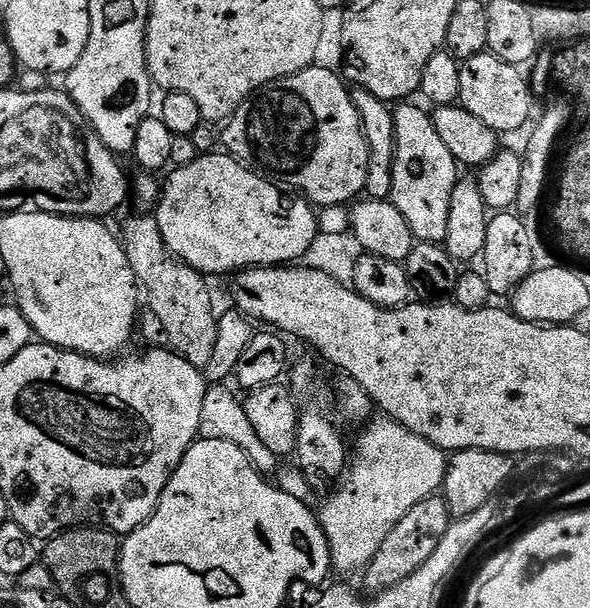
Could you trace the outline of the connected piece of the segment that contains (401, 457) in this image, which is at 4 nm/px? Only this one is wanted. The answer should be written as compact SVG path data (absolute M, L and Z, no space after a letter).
M377 416L367 422L366 428L368 430L356 441L356 449L354 445L354 452L343 478L344 486L325 503L324 510L319 510L318 513L328 547L335 551L335 560L345 561L348 565L360 565L359 567L367 566L378 547L382 547L382 539L386 539L386 535L390 535L390 531L398 527L398 519L402 519L402 515L406 515L406 511L410 511L414 503L422 503L422 499L441 492L449 463L444 450L422 439L422 435L414 435L414 431L402 427L391 417Z

